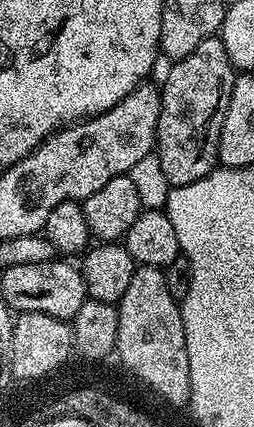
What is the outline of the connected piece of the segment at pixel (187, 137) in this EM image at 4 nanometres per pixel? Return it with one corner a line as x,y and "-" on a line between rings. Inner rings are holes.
218,35
205,38
193,54
172,63
169,78
161,85
155,143
161,169
176,189
206,181
219,164
221,122
225,122
225,110
229,110
236,75

